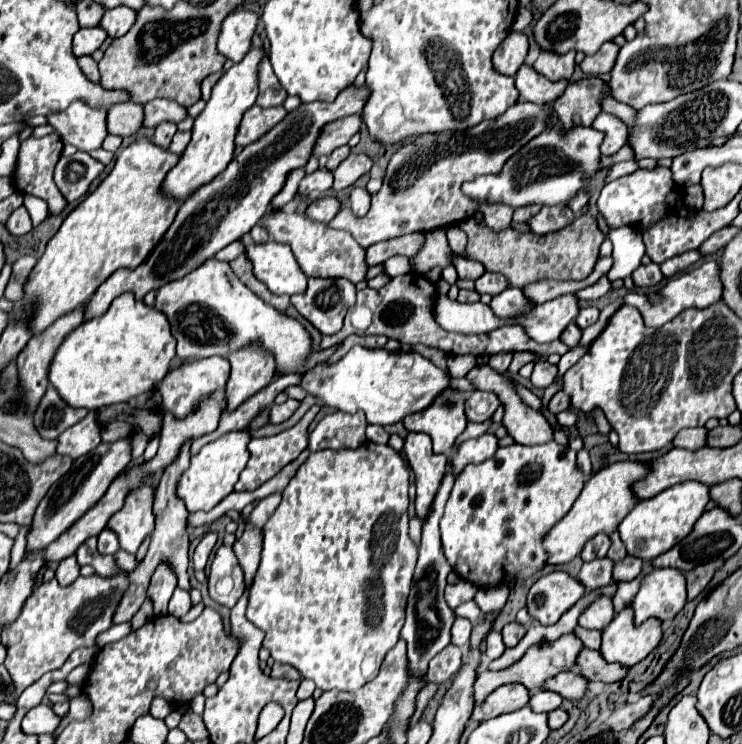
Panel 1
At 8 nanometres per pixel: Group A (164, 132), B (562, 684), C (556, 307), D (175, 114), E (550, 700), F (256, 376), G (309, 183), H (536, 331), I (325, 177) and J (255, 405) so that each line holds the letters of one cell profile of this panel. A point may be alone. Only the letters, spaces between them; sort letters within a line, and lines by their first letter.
A
B
C H
D
E
F
G I
J

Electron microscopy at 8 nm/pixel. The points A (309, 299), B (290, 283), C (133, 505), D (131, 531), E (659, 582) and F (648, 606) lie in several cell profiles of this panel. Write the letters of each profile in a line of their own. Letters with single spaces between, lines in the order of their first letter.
A
B
C D
E F

